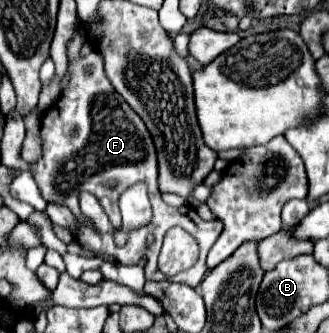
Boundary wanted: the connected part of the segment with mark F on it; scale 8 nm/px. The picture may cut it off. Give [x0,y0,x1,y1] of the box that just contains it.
[32,32,222,288]

